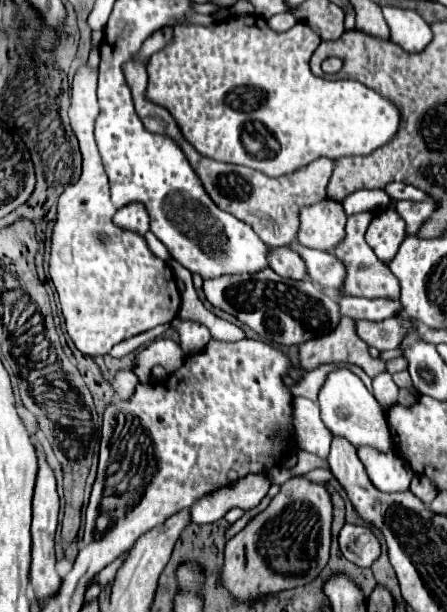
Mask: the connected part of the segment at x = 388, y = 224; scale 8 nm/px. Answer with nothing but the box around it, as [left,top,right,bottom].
[366,209,406,263]

